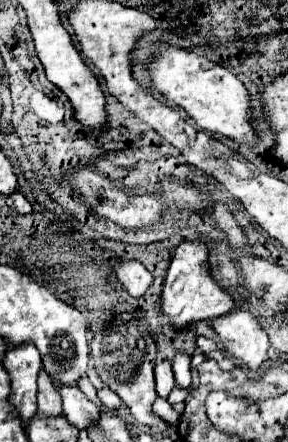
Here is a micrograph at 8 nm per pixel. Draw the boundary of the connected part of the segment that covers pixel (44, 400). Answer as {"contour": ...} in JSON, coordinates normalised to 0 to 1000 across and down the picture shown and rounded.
{"contour":[[[142,837],[135,842],[135,937],[177,941],[177,937],[212,937],[212,891],[198,887],[177,851]]]}

